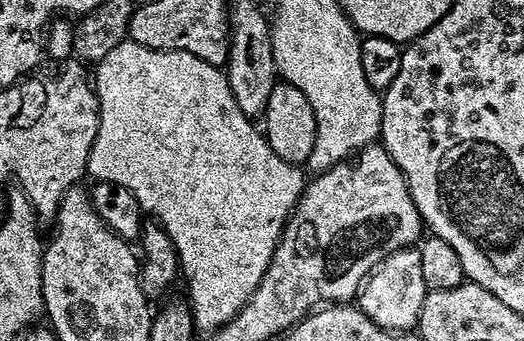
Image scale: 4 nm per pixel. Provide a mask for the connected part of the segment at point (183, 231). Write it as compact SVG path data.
M125 40L117 44L117 48L109 52L109 56L102 58L94 70L93 92L99 98L99 131L87 157L88 171L94 174L95 170L99 182L111 182L114 186L128 190L139 201L140 211L165 228L169 240L173 240L175 245L182 277L184 279L187 277L188 296L186 297L189 299L192 316L196 320L216 318L216 323L219 324L226 322L228 318L235 318L237 312L241 312L241 308L253 296L257 284L261 284L261 276L265 276L273 260L273 252L277 248L279 238L283 235L283 229L287 227L287 220L303 194L304 171L294 162L281 160L281 156L277 156L277 152L269 148L266 133L261 132L260 127L252 119L244 116L241 108L237 108L237 100L233 100L233 92L227 83L226 73L220 67L209 64L189 52L154 50Z

